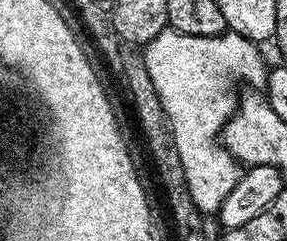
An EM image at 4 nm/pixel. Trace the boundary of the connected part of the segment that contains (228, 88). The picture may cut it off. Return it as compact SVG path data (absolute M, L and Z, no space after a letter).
M167 30L144 48L148 78L152 78L152 86L156 86L156 94L160 94L166 119L170 121L192 202L203 214L217 213L243 174L239 161L216 141L236 111L234 87L238 80L258 86L266 83L268 64L262 61L258 48L255 41L229 30L220 36L193 36Z

